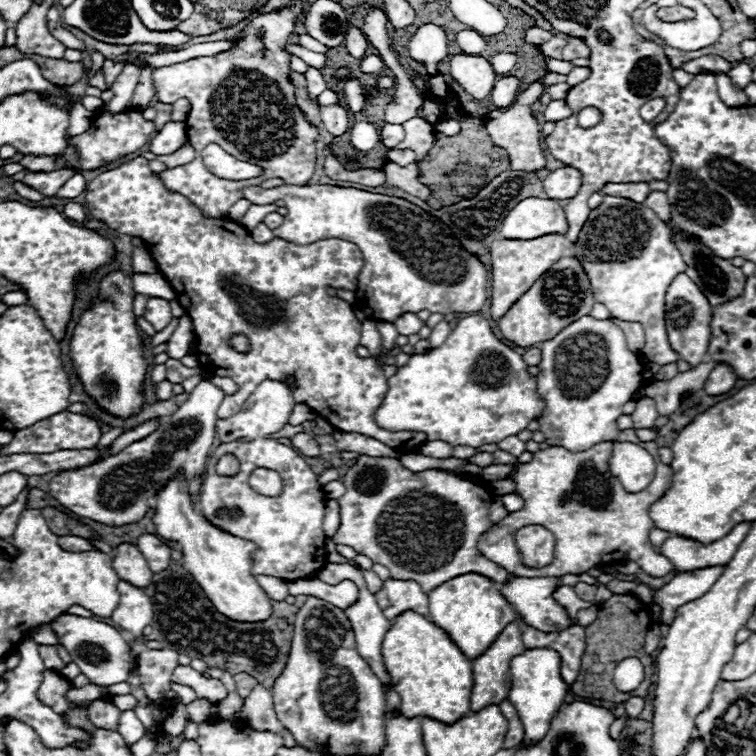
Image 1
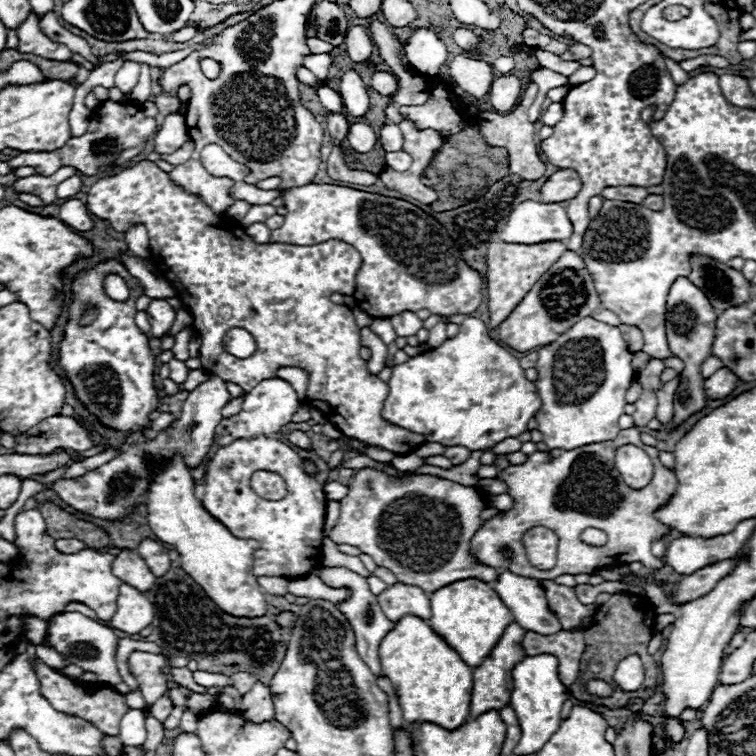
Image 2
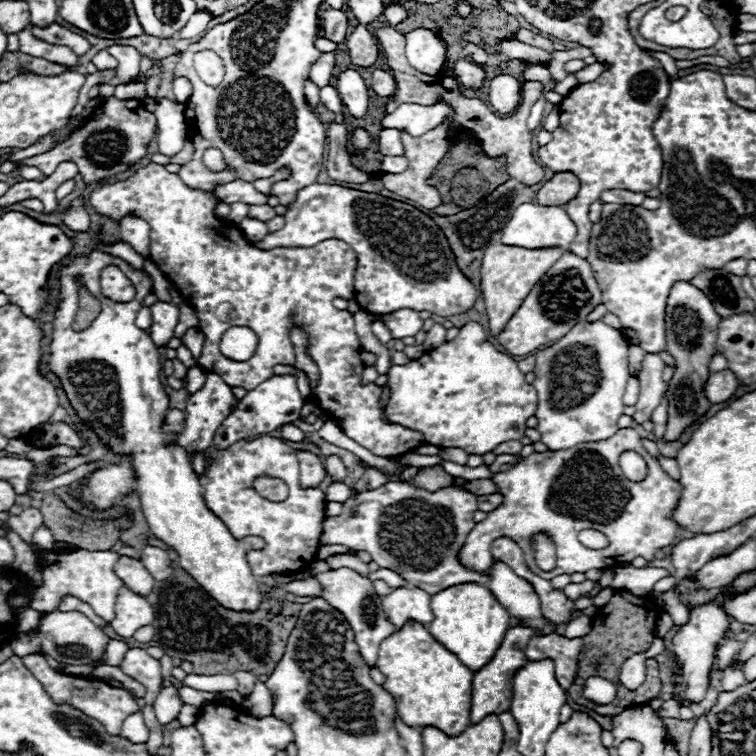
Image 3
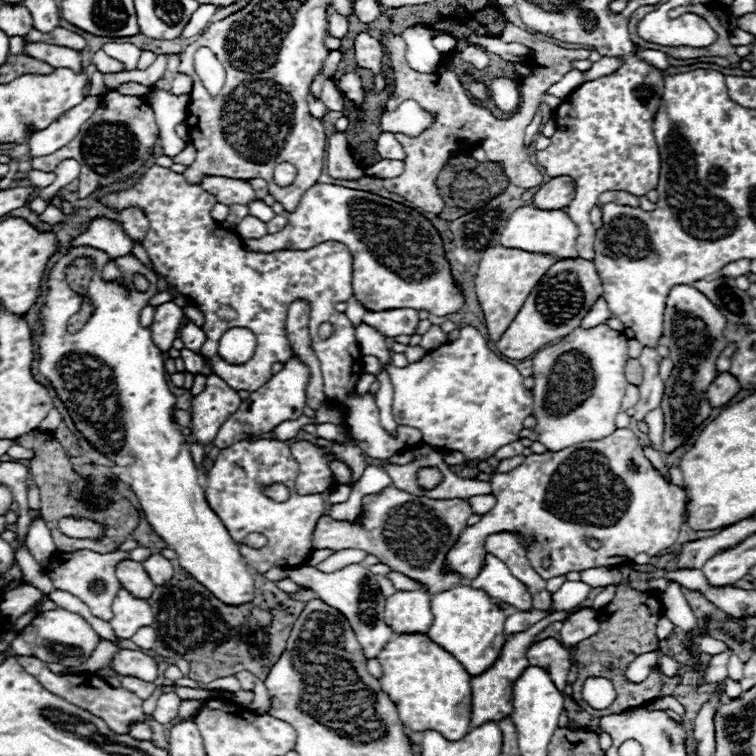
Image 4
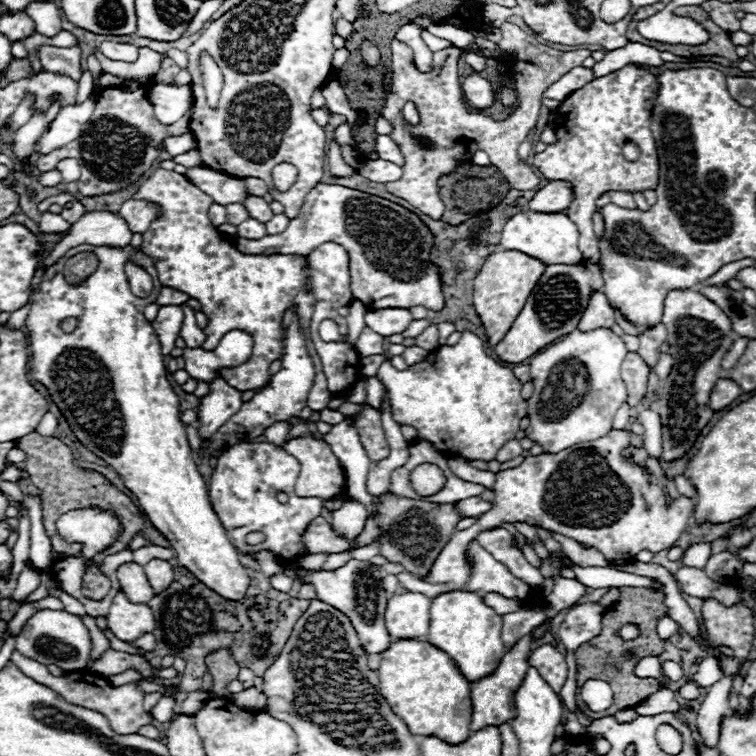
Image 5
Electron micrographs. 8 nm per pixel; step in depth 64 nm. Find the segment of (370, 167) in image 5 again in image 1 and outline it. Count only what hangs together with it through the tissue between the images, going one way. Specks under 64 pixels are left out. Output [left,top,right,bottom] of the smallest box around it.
[388,150,416,166]

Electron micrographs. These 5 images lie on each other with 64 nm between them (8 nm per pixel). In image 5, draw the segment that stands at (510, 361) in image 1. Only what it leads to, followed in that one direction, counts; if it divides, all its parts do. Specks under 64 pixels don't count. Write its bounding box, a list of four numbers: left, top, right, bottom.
[376,330,528,460]

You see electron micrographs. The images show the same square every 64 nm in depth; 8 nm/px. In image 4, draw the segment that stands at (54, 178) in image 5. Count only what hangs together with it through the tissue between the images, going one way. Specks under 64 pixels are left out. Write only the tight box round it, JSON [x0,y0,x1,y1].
[28,169,55,188]

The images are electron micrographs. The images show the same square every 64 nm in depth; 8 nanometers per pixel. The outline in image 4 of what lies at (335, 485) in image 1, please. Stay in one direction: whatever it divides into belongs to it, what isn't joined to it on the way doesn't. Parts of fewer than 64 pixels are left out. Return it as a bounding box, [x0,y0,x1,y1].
[328,484,350,504]

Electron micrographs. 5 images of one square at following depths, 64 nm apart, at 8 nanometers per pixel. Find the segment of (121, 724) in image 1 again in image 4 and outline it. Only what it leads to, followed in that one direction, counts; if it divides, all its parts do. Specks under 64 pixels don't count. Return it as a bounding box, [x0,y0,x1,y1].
[128,722,152,740]

